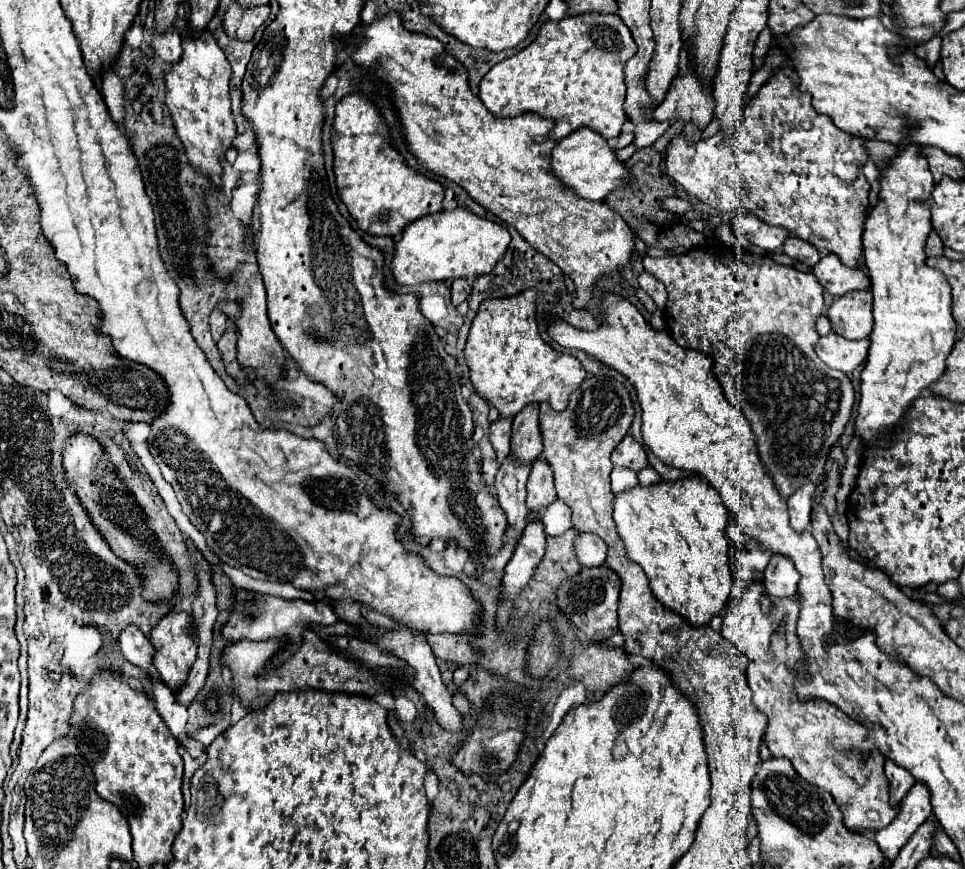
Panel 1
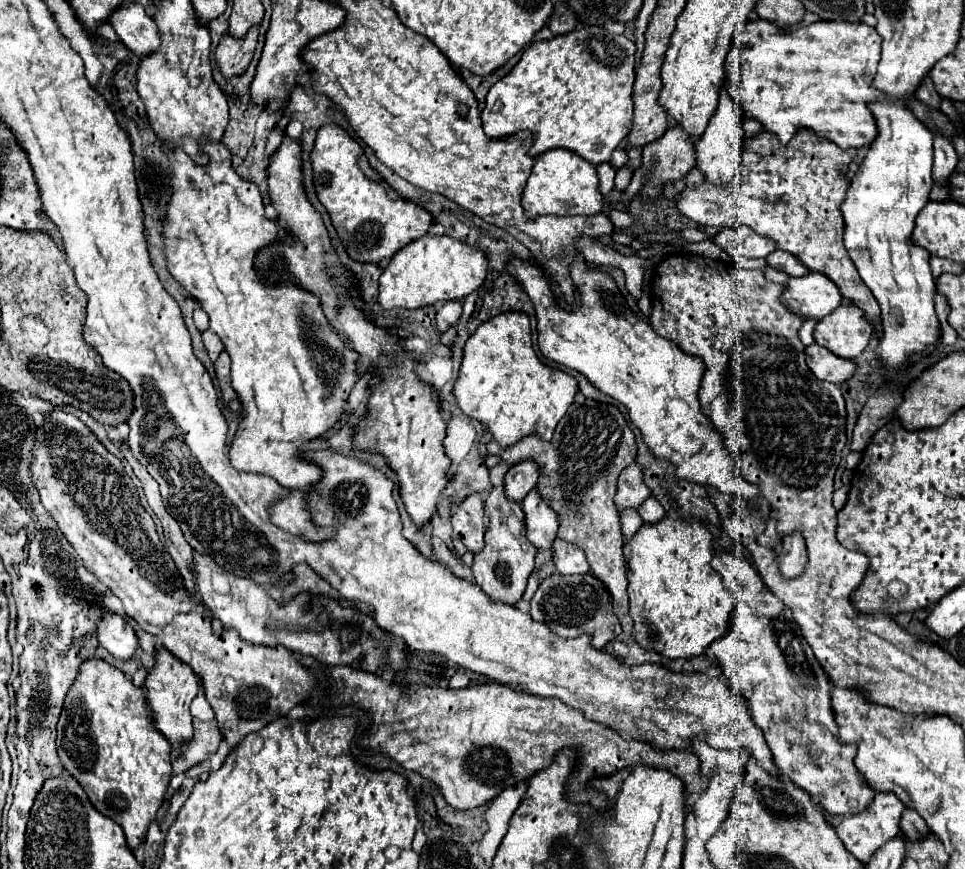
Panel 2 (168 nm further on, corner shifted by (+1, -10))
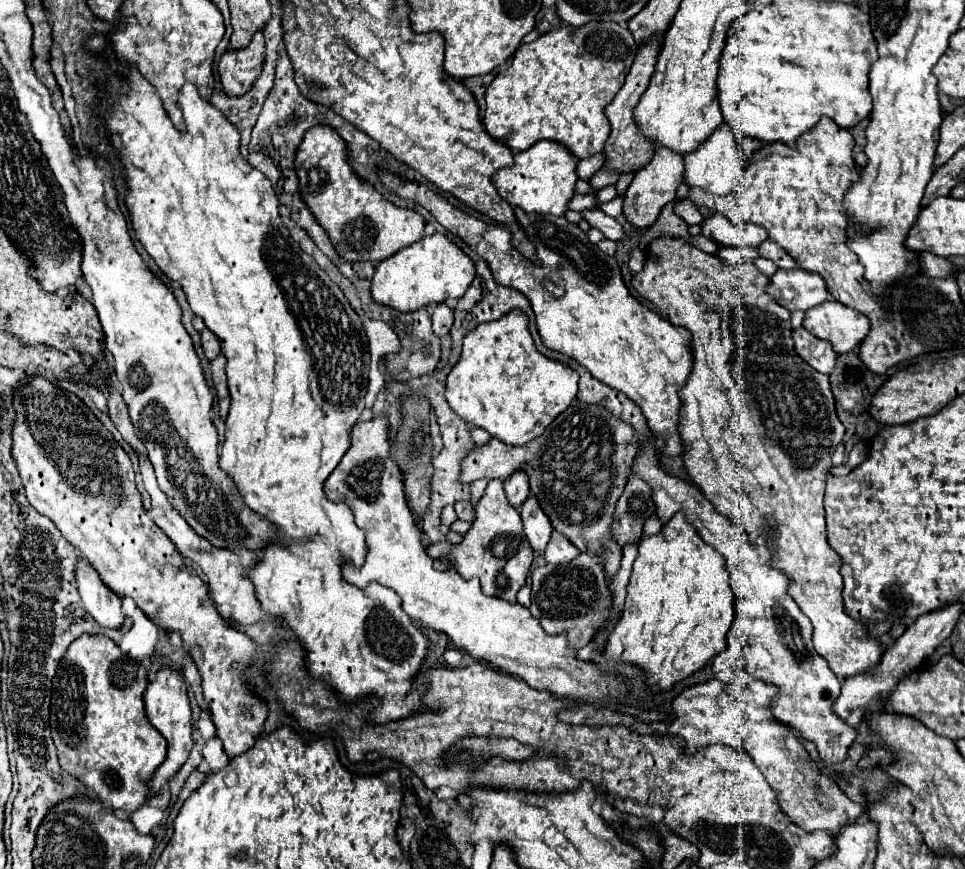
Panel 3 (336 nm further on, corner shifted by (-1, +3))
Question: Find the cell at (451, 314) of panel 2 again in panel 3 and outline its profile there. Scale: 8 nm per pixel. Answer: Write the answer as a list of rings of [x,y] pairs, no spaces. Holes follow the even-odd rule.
[[[440,303],[440,305],[434,307],[434,313],[432,313],[432,331],[438,337],[448,335],[450,327],[452,327],[452,321],[454,321],[454,313],[452,313],[450,307],[446,307],[444,303]]]

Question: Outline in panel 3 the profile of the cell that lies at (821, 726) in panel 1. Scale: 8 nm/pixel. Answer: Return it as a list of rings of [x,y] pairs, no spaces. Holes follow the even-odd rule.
[[[646,443],[636,455],[632,473],[650,485],[656,515],[662,525],[666,525],[676,511],[684,511],[686,519],[696,527],[700,537],[726,559],[730,585],[736,597],[736,617],[726,637],[726,649],[712,661],[716,679],[730,683],[736,679],[740,663],[744,663],[752,677],[774,683],[780,689],[778,697],[772,699],[772,713],[778,721],[790,723],[802,733],[804,739],[812,741],[818,747],[824,763],[832,765],[844,761],[848,747],[856,739],[856,729],[844,725],[844,721],[832,713],[832,703],[840,695],[840,681],[828,667],[826,659],[814,651],[812,625],[788,595],[788,577],[770,565],[770,525],[764,527],[756,541],[750,541],[738,523],[716,513],[714,505],[700,493],[700,489],[666,473],[660,467],[656,451],[650,443]]]

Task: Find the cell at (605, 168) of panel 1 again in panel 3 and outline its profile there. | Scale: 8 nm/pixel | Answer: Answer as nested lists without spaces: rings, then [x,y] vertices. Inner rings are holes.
[[[538,141],[532,149],[520,151],[514,155],[514,163],[508,169],[500,169],[492,183],[496,185],[500,197],[504,197],[510,205],[524,209],[526,213],[540,213],[540,215],[558,215],[562,217],[568,209],[568,201],[574,195],[576,177],[576,163],[568,149],[556,141]]]

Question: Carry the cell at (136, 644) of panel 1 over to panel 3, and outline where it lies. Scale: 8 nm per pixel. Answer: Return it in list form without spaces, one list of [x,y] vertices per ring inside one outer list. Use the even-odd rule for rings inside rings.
[[[82,557],[76,561],[76,587],[82,597],[84,609],[102,625],[110,629],[118,629],[124,621],[122,603],[112,589],[108,589],[96,569]]]

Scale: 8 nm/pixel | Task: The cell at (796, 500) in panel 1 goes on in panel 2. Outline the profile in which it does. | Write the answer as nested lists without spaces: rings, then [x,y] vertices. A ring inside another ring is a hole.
[[[786,534],[782,538],[782,550],[778,550],[778,566],[784,578],[798,578],[806,568],[806,544],[804,538],[796,534]]]

